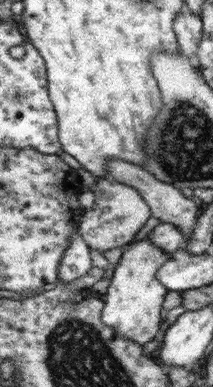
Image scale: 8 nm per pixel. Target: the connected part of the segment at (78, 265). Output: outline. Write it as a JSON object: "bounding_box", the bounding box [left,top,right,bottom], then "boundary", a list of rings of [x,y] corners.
{"bounding_box":[58,231,93,282],"boundary":[[[75,231],[70,236],[70,243],[64,250],[58,266],[58,278],[63,282],[71,282],[86,275],[93,267],[91,265],[90,246],[79,232]]]}

